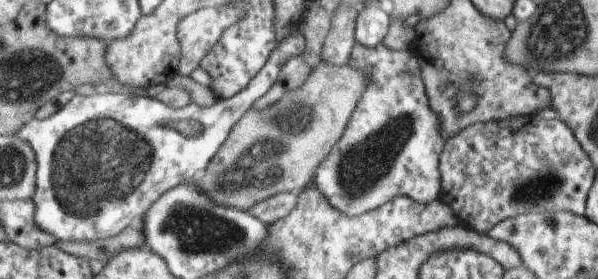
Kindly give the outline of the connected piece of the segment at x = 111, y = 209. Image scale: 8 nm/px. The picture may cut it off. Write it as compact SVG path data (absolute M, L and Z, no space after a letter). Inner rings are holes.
M299 20L290 23L288 35L285 35L276 48L268 56L263 70L249 82L243 91L226 99L215 98L209 106L199 106L189 103L180 109L169 108L157 101L153 95L123 95L121 93L97 93L84 97L75 94L56 113L43 120L31 119L20 128L17 135L32 144L38 160L36 174L36 194L33 198L36 206L34 216L37 226L45 232L56 236L59 241L79 241L95 243L101 239L120 236L137 220L143 219L149 210L165 191L170 188L194 180L204 171L214 158L221 144L228 136L230 128L241 118L245 111L251 108L254 100L261 98L279 74L280 68L291 57L303 55L306 40L298 29ZM193 119L203 126L199 136L184 137L175 130L173 123Z

